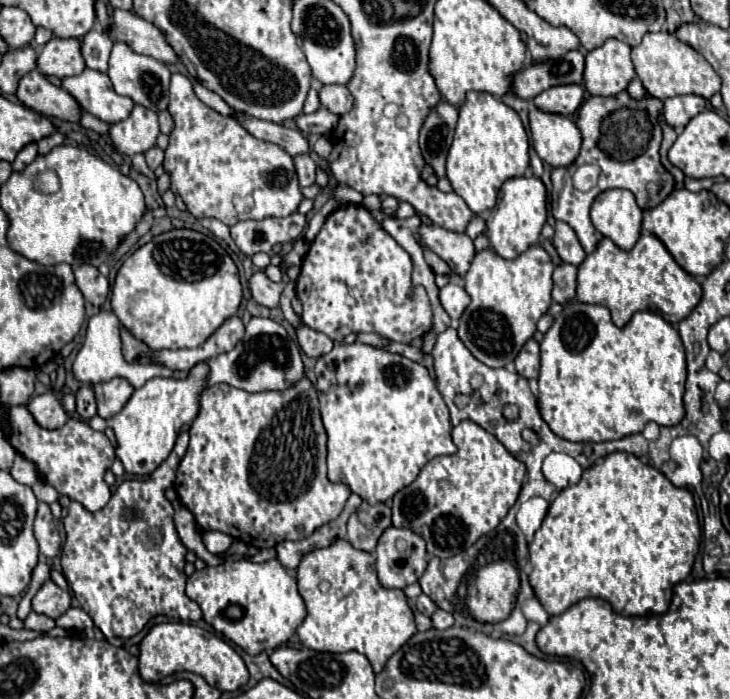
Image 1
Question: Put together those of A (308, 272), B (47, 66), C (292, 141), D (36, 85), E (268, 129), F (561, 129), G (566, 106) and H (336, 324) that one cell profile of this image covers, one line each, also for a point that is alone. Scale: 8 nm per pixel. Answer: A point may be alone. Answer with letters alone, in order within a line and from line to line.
A H
B
C E
D
F
G

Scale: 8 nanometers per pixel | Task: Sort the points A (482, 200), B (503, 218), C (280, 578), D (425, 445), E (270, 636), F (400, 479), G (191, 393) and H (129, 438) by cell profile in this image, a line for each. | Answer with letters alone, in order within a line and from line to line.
A
B
C E
D F
G H

